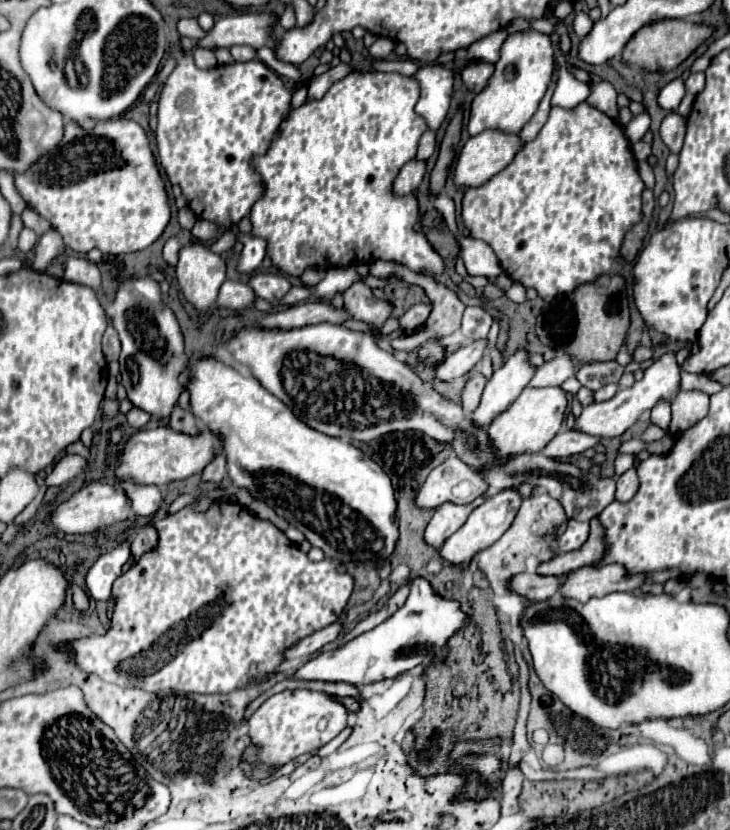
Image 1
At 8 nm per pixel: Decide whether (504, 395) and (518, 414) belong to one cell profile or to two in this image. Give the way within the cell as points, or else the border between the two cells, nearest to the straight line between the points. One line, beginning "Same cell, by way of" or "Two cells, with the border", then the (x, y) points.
Two cells, with the border (487, 429), (500, 414), (510, 410), (513, 403), (522, 393), (522, 390), (528, 386)

